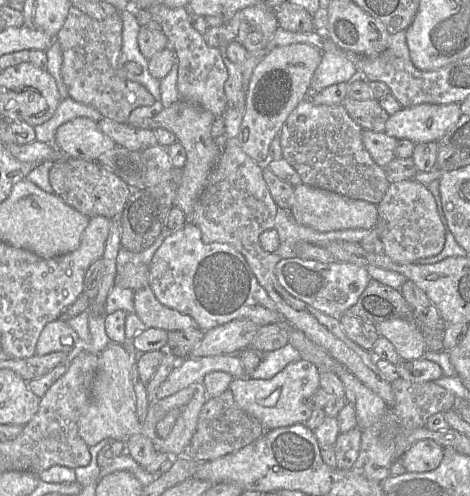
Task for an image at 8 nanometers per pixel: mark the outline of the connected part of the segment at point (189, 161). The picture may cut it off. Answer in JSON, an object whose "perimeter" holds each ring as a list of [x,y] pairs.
{"perimeter":[[[179,99],[170,107],[164,108],[155,117],[142,119],[131,125],[136,128],[152,130],[165,128],[171,131],[176,136],[177,141],[184,147],[186,151],[186,162],[182,169],[182,178],[176,192],[174,206],[177,206],[183,211],[186,216],[186,222],[191,220],[195,203],[202,193],[207,178],[216,165],[222,151],[215,144],[211,136],[211,128],[214,120],[215,116],[211,112]]]}

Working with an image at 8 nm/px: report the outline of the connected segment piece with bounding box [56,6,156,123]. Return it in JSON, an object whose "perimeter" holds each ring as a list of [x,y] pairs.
{"perimeter":[[[71,6],[56,40],[62,51],[61,77],[69,97],[95,108],[105,118],[127,123],[134,109],[151,106],[156,99],[140,83],[117,76],[122,49],[122,28],[120,11],[104,20],[96,20]]]}

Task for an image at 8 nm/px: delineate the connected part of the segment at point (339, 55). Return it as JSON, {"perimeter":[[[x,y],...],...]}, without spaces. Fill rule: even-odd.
{"perimeter":[[[322,51],[321,63],[311,80],[310,95],[333,84],[351,82],[356,75],[357,69],[345,51]]]}

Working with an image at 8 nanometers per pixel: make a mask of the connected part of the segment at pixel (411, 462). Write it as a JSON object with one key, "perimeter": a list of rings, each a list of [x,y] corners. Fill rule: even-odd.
{"perimeter":[[[430,439],[418,440],[401,456],[406,472],[429,472],[441,463],[444,448]]]}

